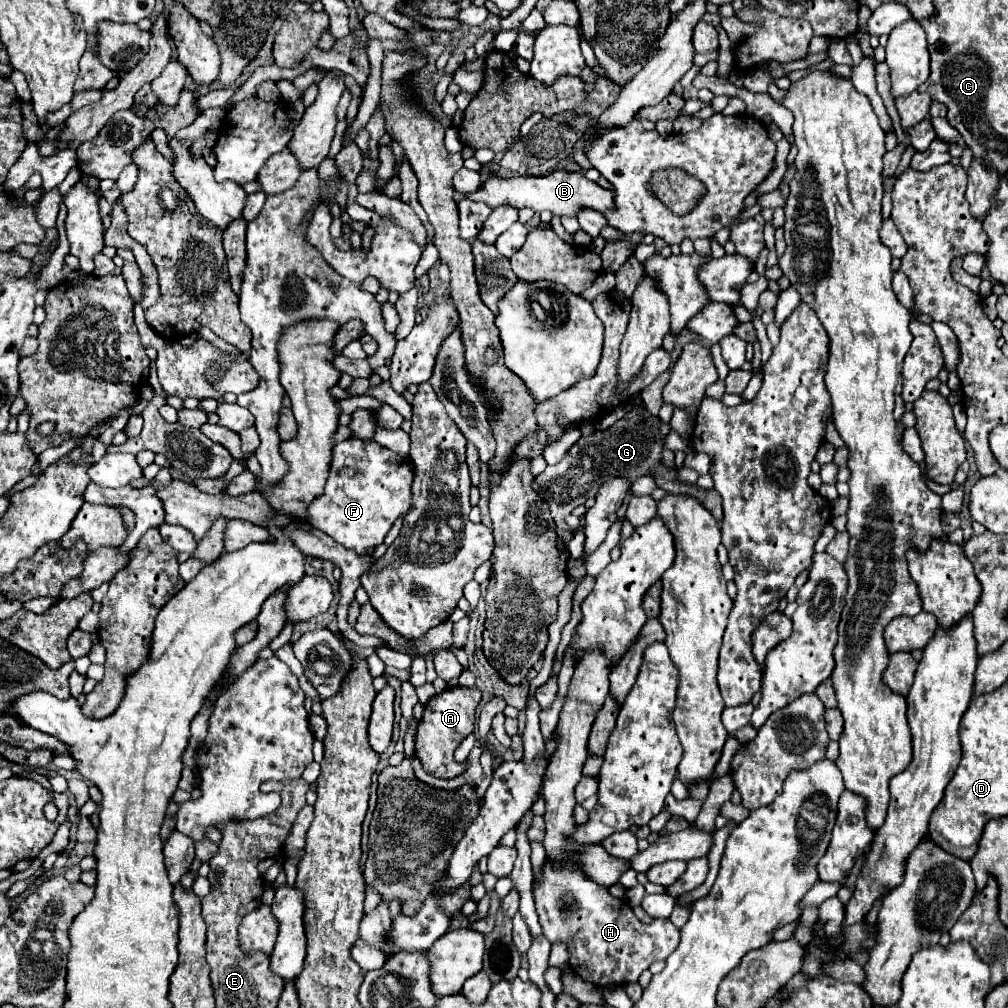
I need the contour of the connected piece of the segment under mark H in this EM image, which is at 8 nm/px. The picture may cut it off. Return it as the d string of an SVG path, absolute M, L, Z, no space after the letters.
M574 859L564 861L546 861L540 869L540 881L532 885L536 911L540 917L542 933L550 943L564 943L570 953L570 967L572 971L588 983L598 987L612 987L638 981L640 973L648 969L654 961L666 959L680 941L678 929L670 923L669 919L657 919L657 922L644 924L632 913L632 907L624 899L616 899L608 893L606 887L592 881Z

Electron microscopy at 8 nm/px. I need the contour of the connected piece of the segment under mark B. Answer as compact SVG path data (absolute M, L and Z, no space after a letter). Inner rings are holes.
M552 171L544 177L498 177L498 175L490 175L476 191L466 195L470 201L482 201L486 203L490 209L496 209L500 205L510 205L516 209L522 207L530 207L536 213L540 211L550 211L554 215L560 217L576 217L578 211L582 209L594 209L594 211L608 211L614 209L614 191L600 187L598 183L590 181L582 171Z

